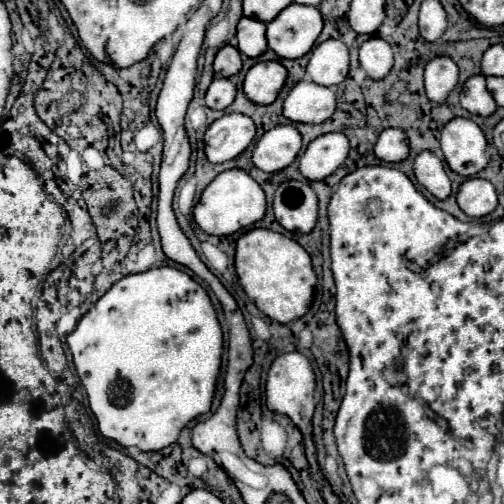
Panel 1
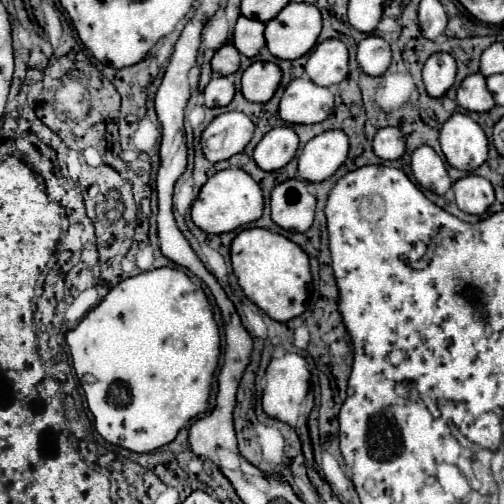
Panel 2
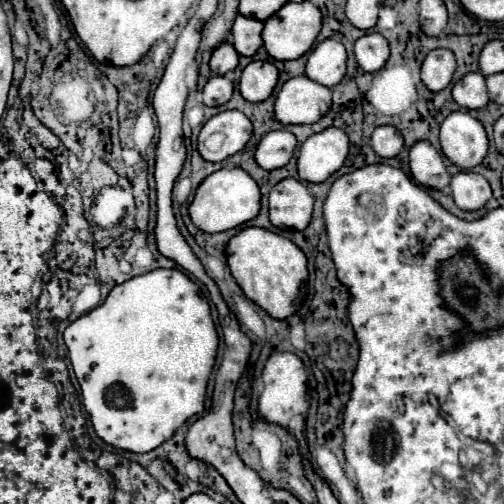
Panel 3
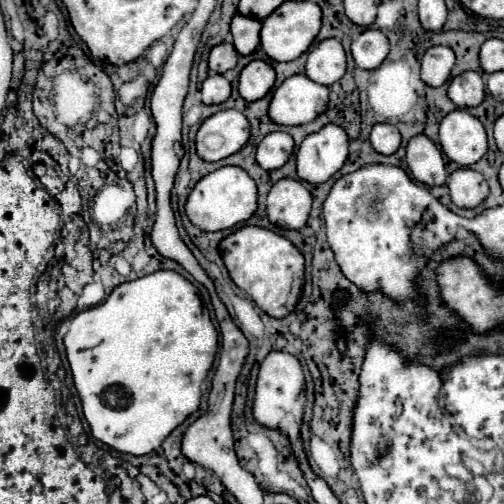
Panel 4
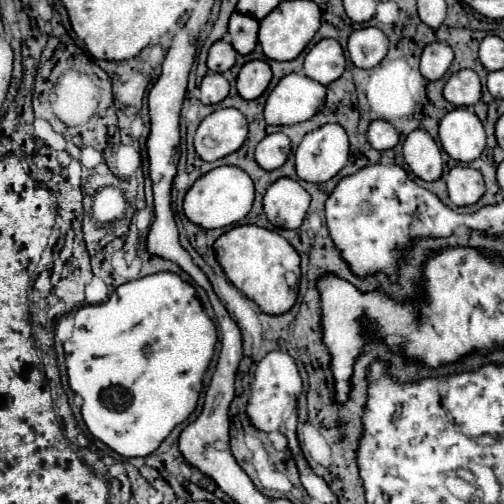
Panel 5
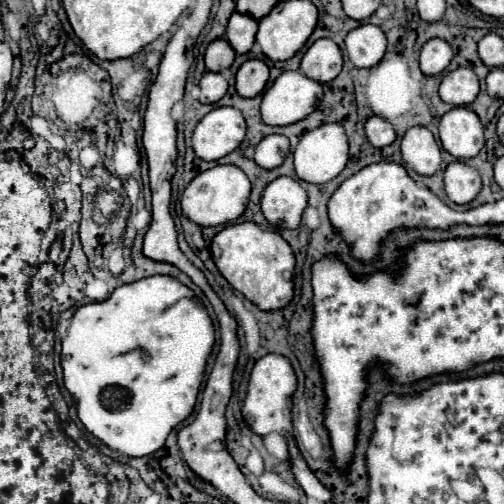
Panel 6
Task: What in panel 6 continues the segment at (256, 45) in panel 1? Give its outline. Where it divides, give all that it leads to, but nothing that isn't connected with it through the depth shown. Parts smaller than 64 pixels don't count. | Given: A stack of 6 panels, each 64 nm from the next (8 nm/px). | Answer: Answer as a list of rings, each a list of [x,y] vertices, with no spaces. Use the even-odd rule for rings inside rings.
[[[234,12],[228,20],[226,38],[238,54],[244,54],[252,48],[254,38],[256,38],[256,30],[258,30],[258,22],[252,20],[252,16],[244,16],[244,14]]]

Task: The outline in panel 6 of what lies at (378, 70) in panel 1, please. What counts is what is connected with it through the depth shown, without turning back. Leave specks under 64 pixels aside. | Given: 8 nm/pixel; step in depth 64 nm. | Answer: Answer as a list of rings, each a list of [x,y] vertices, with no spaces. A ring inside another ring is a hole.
[[[362,24],[348,32],[346,52],[356,68],[372,68],[386,52],[386,36],[374,24]]]

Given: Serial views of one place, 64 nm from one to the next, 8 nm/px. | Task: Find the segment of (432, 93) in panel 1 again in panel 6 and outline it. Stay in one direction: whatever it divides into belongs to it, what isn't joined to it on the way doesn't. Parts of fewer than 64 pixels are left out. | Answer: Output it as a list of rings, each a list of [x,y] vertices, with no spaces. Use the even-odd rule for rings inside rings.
[[[432,38],[422,46],[420,54],[420,68],[426,76],[440,74],[452,60],[452,48],[442,38]]]

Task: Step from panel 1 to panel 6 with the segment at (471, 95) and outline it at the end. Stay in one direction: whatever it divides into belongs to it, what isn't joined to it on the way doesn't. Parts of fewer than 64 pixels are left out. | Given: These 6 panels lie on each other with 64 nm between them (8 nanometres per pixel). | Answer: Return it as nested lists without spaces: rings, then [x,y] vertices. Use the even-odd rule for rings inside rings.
[[[456,68],[442,78],[438,94],[452,106],[466,106],[476,98],[478,90],[478,78],[470,68]]]

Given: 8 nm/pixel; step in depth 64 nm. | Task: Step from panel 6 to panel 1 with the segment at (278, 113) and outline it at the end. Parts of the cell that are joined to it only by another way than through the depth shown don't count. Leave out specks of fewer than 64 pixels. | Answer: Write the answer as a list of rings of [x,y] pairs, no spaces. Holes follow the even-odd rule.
[[[300,80],[288,92],[282,112],[284,118],[304,124],[322,124],[334,114],[336,96],[330,88]]]

